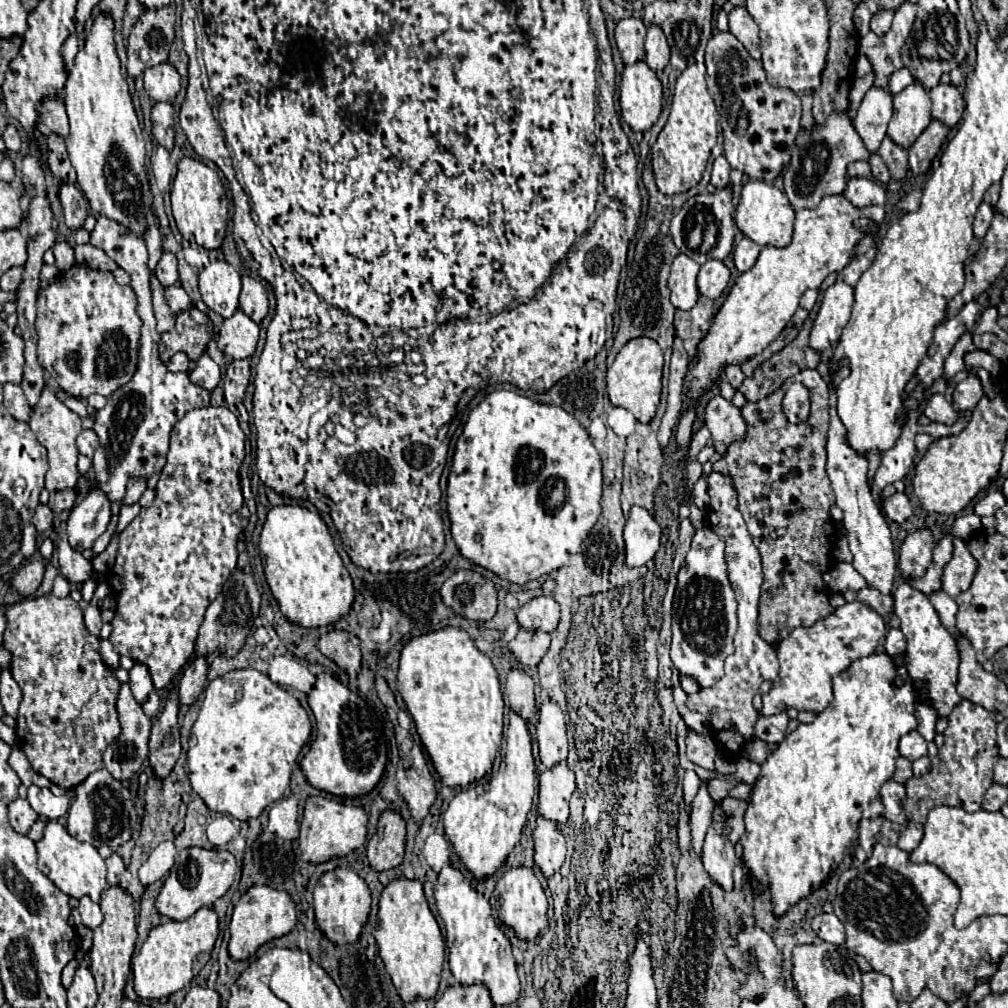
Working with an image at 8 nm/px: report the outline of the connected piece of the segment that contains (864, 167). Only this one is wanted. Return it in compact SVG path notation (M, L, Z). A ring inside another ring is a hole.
M851 162L847 166L847 178L871 178L871 170L867 162Z

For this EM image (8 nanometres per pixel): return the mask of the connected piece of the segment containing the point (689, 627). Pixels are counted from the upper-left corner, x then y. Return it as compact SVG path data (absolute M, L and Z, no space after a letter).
M701 528L695 532L691 542L691 550L685 558L685 564L679 570L679 584L673 600L673 644L671 644L671 660L681 674L691 674L697 678L699 686L713 686L723 676L723 660L733 654L733 636L737 630L737 602L733 588L727 578L725 564L725 542L711 530Z

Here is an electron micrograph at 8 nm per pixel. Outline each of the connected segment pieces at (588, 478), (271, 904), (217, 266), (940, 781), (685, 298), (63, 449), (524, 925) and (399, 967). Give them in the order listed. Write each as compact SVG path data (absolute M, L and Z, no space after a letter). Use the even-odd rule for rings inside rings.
M497 390L497 392L489 394L469 414L467 424L463 428L463 434L459 436L457 446L455 446L455 456L453 456L449 486L447 486L447 514L449 514L449 520L451 520L451 536L453 536L459 552L461 552L461 556L467 558L471 564L483 566L483 568L491 570L493 574L497 574L499 578L503 578L511 584L525 584L529 580L541 578L543 574L549 574L553 570L559 570L559 568L567 566L569 558L581 550L583 538L591 532L591 528L595 526L595 522L601 514L601 506L599 506L601 484L603 484L603 478L601 478L599 454L597 454L587 430L571 414L567 414L563 408L539 404L539 402L533 402L525 396L509 392L509 390Z
M253 886L249 888L233 910L233 918L229 924L231 940L229 940L229 956L233 960L251 958L263 944L289 934L295 928L295 904L287 892L279 892L269 886Z
M213 260L199 274L199 290L203 302L223 318L231 318L239 308L239 292L241 292L241 276L239 272L223 262Z
M963 700L949 714L949 728L945 730L945 744L941 746L937 758L931 761L929 774L921 778L911 778L907 786L907 802L905 816L909 822L925 824L927 810L933 806L957 806L967 812L981 810L983 794L993 784L993 766L999 758L999 748L995 742L995 726L993 714L983 706L977 706L969 700Z
M679 254L671 264L669 276L669 290L671 290L671 304L679 310L691 310L699 298L697 292L697 272L699 264L685 254Z
M47 386L43 388L43 394L39 398L39 402L35 404L31 418L29 418L29 426L33 430L33 434L37 436L37 440L47 448L47 456L49 456L49 470L45 474L45 488L49 492L55 490L63 490L63 488L75 488L77 480L79 480L79 472L77 472L77 456L79 450L75 446L75 438L79 436L81 428L81 418L71 412L57 396L53 390L49 390Z
M519 866L507 870L495 890L499 896L499 918L515 932L519 940L535 940L539 932L547 928L547 896L531 868Z
M397 878L383 890L379 900L379 924L375 926L373 936L377 940L385 970L403 1002L413 1002L417 998L429 1000L437 994L441 964L445 958L445 942L439 924L429 910L421 882Z

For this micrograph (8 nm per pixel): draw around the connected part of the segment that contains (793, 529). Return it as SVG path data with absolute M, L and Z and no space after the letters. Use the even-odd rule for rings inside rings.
M801 370L797 376L791 376L785 386L777 392L767 396L759 402L747 402L743 410L743 418L747 422L747 436L741 442L733 442L727 454L713 464L715 472L731 474L735 478L735 488L739 494L739 510L747 522L749 534L753 544L761 552L761 562L765 580L761 587L761 600L759 600L759 636L777 646L785 640L793 628L797 626L813 626L819 618L825 618L833 612L829 604L829 592L823 582L823 574L833 566L831 562L831 548L839 536L835 530L835 522L829 516L829 508L835 506L835 494L831 490L827 472L825 472L825 442L827 442L827 400L829 400L829 386L819 376L817 370ZM793 382L801 382L811 392L811 416L807 422L789 424L781 400L785 396L785 386Z

